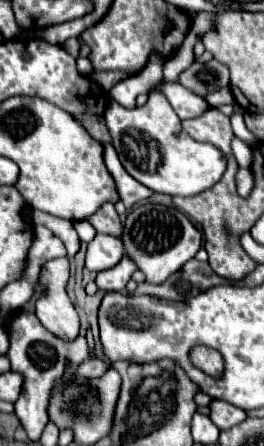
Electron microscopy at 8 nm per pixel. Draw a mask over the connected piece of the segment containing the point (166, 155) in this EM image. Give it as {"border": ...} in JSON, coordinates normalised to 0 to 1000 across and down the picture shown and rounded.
{"border":[[[580,202],[534,242],[466,242],[428,220],[405,229],[398,278],[420,296],[428,327],[466,377],[542,417],[640,439],[746,439],[814,417],[852,377],[852,350],[799,323],[739,318],[686,291],[686,269],[640,238],[633,220]]]}

